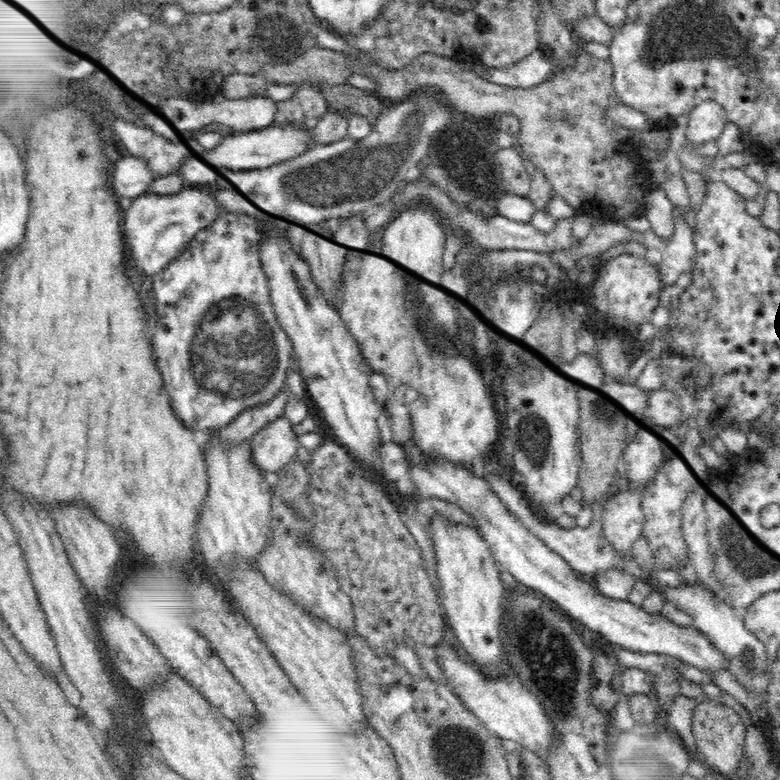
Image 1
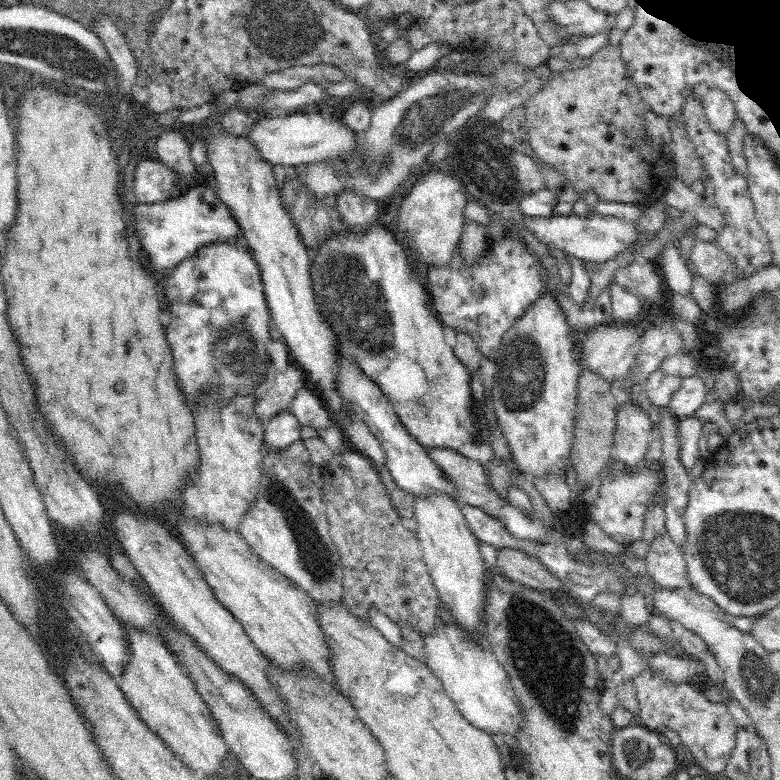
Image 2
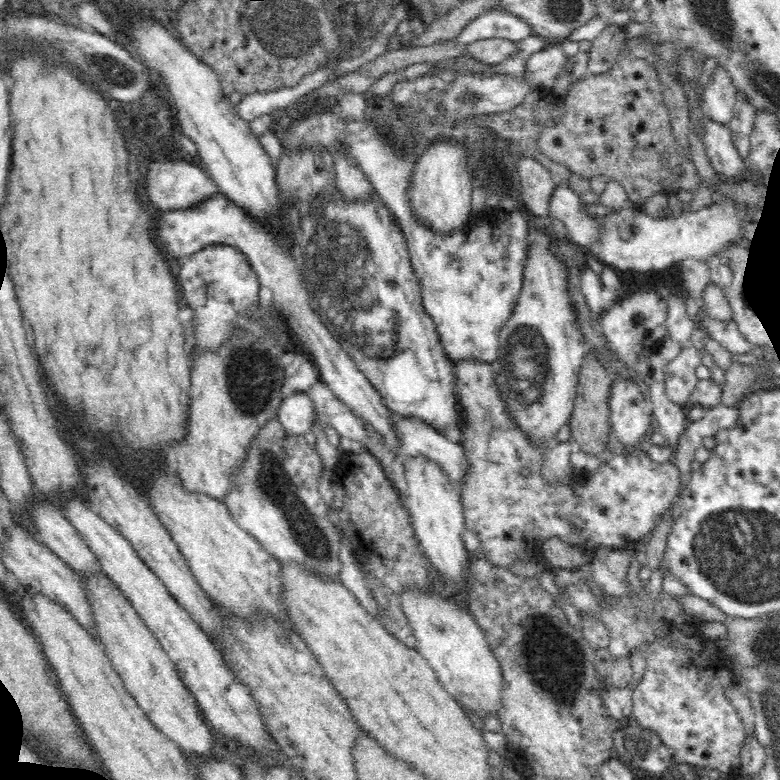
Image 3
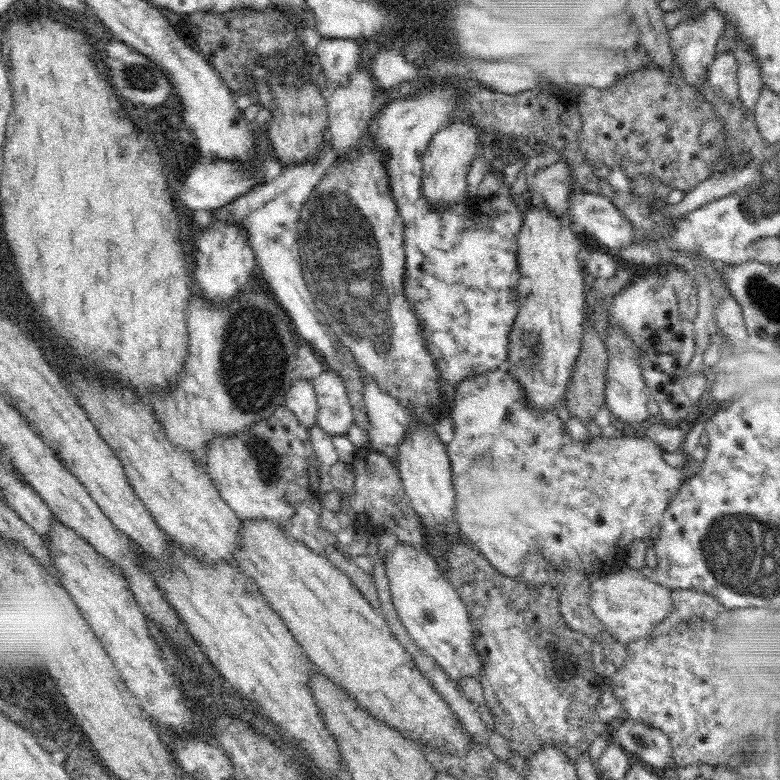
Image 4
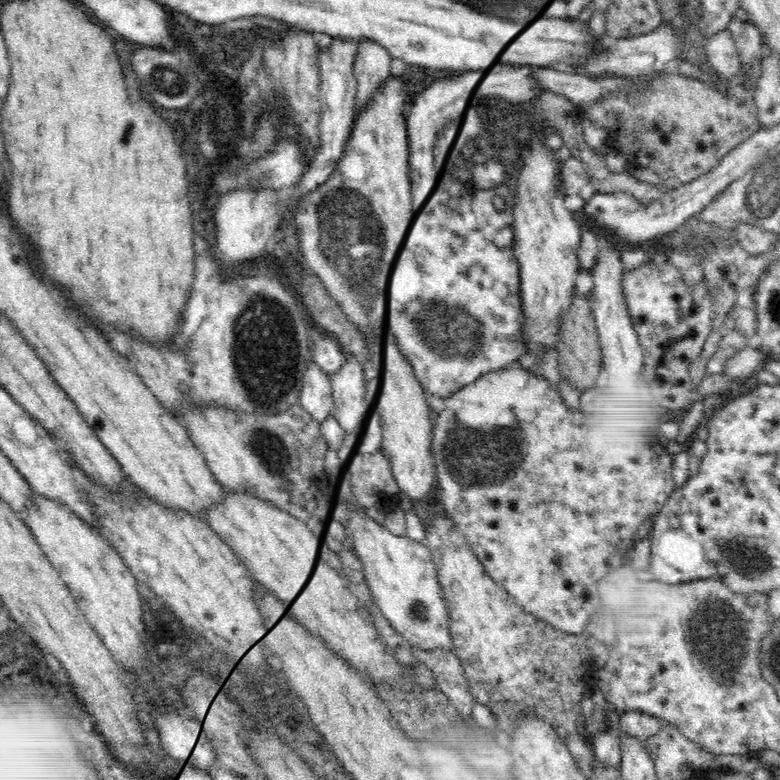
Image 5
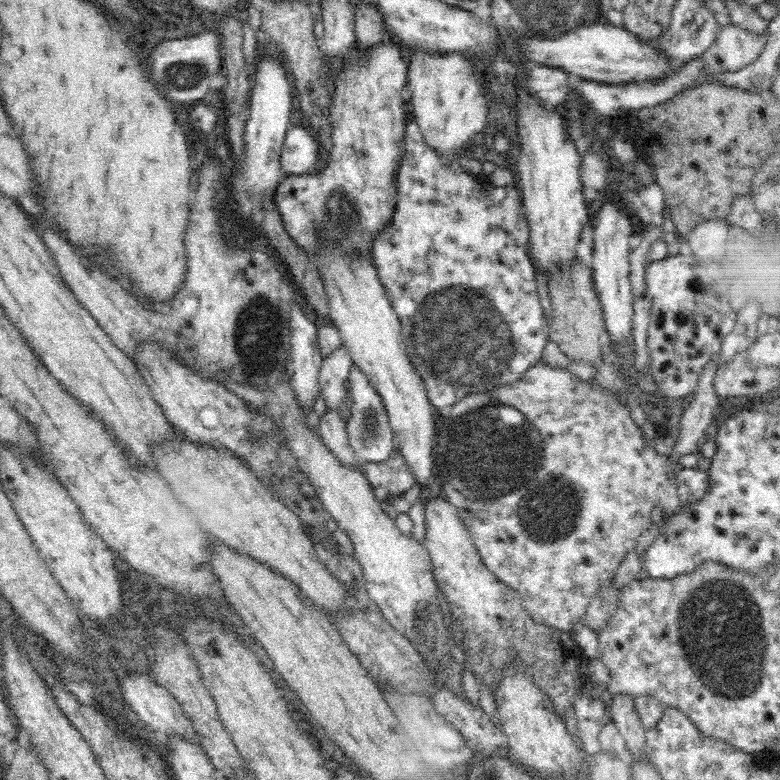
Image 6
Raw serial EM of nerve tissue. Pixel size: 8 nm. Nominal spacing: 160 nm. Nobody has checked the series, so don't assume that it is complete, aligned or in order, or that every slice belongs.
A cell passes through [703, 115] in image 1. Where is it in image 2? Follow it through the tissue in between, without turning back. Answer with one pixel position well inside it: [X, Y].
[720, 110]

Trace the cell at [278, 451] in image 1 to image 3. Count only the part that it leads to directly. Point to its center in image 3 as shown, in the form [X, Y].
[297, 412]

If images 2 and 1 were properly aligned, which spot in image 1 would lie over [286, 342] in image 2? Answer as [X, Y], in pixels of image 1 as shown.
[288, 339]

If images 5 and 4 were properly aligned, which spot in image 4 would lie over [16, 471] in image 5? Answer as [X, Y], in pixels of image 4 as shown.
[13, 470]

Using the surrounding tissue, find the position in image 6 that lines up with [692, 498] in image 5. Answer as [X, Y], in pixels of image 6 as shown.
[694, 499]

